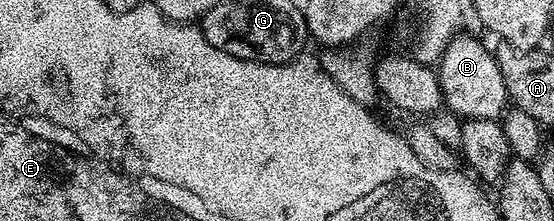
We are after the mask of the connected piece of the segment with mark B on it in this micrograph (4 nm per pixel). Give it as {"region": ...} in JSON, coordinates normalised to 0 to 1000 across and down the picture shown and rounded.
{"region":[[[823,154],[809,190],[800,267],[789,294],[800,462],[805,502],[821,511],[836,543],[901,543],[917,502],[919,439],[892,231],[884,213],[879,222],[865,176],[857,154]]]}

